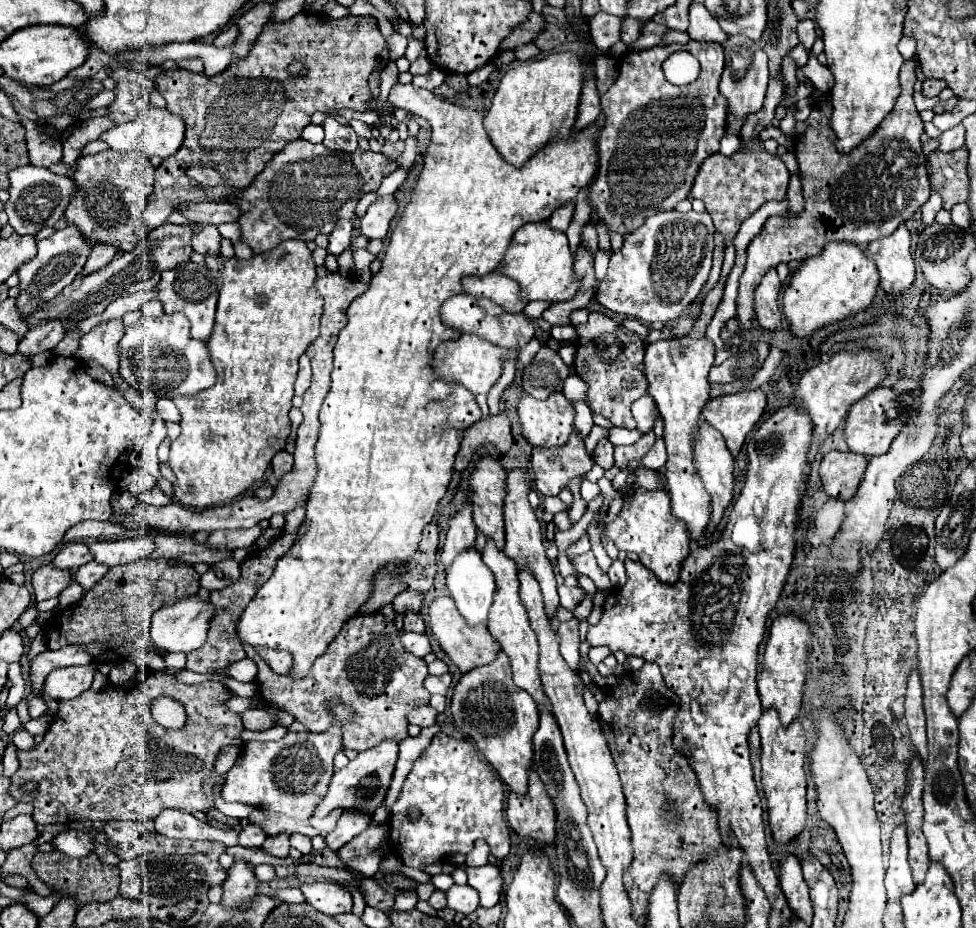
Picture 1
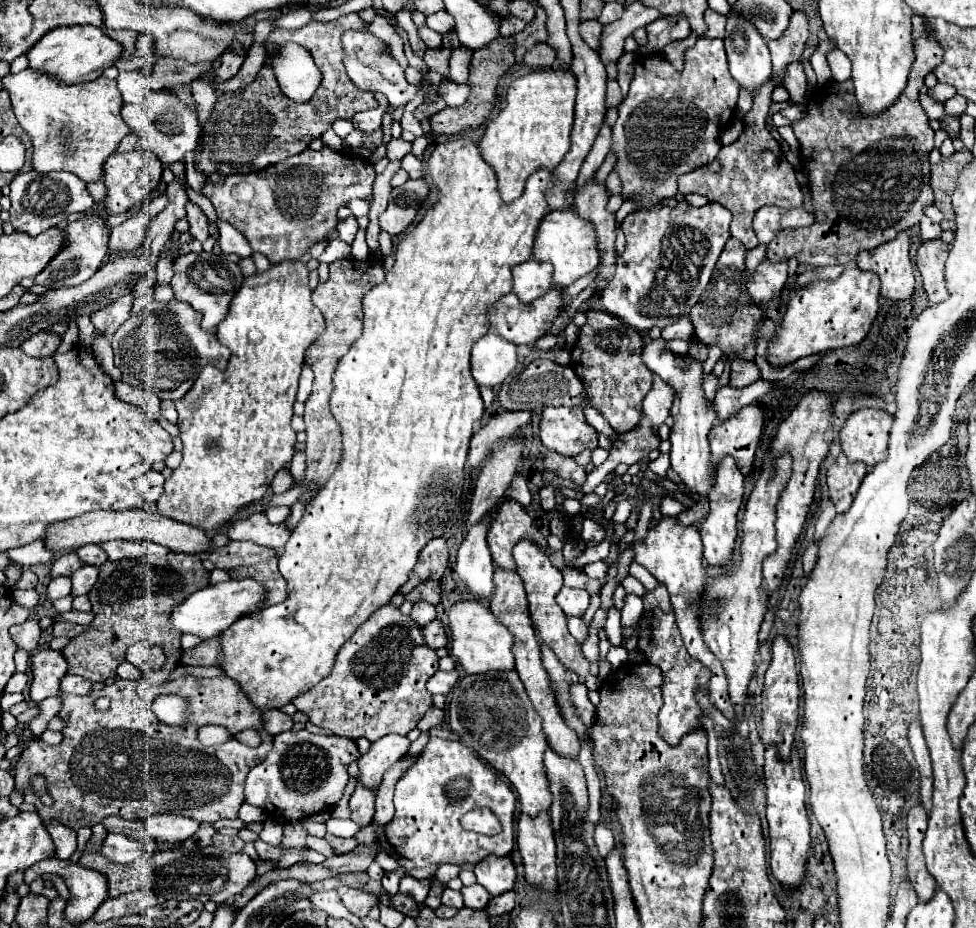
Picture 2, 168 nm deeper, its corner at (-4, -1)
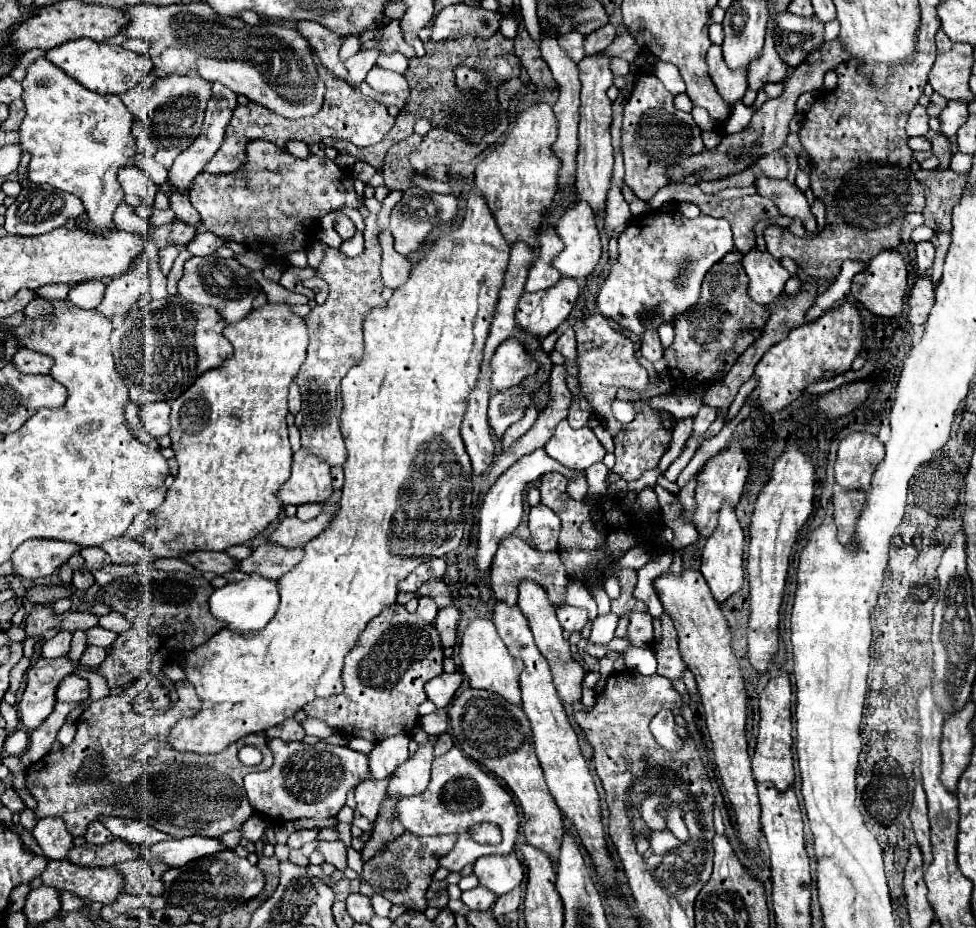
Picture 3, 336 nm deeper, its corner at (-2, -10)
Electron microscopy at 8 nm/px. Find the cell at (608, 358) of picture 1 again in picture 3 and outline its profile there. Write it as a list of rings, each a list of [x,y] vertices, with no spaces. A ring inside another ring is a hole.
[[[594,314],[590,318],[582,318],[574,324],[574,332],[578,336],[578,364],[580,364],[580,384],[586,398],[592,402],[594,414],[602,420],[602,424],[616,434],[622,424],[614,420],[612,416],[612,402],[616,398],[618,388],[632,388],[632,390],[644,390],[648,386],[648,374],[646,370],[636,362],[632,342],[622,336],[620,332],[612,330],[608,320],[600,314]]]

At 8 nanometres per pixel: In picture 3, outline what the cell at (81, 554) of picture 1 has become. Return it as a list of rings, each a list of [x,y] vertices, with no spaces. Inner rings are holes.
[[[82,548],[80,554],[84,556],[88,570],[98,570],[104,564],[110,564],[110,556],[100,548]]]

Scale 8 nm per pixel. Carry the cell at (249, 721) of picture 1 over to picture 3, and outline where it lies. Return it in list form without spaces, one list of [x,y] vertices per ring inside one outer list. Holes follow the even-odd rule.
[[[288,718],[288,720],[284,720],[284,724],[278,724],[278,726],[268,728],[266,730],[266,736],[268,738],[280,738],[280,740],[292,742],[292,740],[304,740],[306,732],[304,732],[302,724],[296,718]]]

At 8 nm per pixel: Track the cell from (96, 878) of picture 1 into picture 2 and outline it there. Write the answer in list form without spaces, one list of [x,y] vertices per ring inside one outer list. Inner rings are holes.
[[[98,853],[82,855],[78,863],[82,867],[100,871],[108,879],[108,897],[120,897],[124,893],[140,889],[140,881],[136,877],[136,873],[130,869],[130,865],[110,863],[106,857],[102,857]]]

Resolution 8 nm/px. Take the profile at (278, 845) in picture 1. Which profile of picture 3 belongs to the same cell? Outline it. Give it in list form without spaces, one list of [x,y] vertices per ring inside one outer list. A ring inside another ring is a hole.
[[[312,828],[312,830],[296,830],[288,838],[288,846],[290,848],[302,848],[304,844],[312,842],[316,836],[318,836],[318,830],[316,828]]]

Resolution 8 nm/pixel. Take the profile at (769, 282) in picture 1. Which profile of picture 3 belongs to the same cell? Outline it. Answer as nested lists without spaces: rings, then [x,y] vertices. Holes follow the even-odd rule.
[[[756,246],[742,254],[742,266],[750,278],[750,296],[758,304],[774,302],[784,292],[784,284],[790,278],[788,270],[772,254]]]

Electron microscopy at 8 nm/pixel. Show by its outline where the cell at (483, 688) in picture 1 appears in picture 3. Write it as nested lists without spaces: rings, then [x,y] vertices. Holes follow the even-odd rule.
[[[468,688],[450,704],[448,716],[452,732],[456,736],[456,744],[464,750],[464,754],[492,774],[496,774],[498,778],[502,778],[520,800],[524,812],[524,834],[528,844],[546,852],[548,858],[558,864],[560,844],[566,834],[564,818],[548,792],[540,762],[534,754],[530,722],[522,708],[508,704],[502,696],[496,696],[492,692]]]

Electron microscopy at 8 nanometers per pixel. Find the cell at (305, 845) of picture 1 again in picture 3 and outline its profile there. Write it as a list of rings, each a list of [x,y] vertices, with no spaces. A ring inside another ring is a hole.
[[[336,840],[336,842],[322,842],[318,846],[318,850],[324,854],[326,862],[334,864],[338,870],[344,870],[346,868],[346,844]]]

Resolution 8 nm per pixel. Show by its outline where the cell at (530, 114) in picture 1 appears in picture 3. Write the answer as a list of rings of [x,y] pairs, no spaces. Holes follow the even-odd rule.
[[[548,104],[532,106],[532,108],[524,110],[522,114],[518,114],[518,120],[516,120],[516,126],[512,128],[512,134],[504,140],[502,146],[498,146],[494,152],[490,152],[476,168],[474,184],[480,190],[482,198],[486,200],[500,232],[508,244],[524,242],[528,248],[532,248],[536,244],[536,232],[540,228],[542,216],[544,216],[546,208],[550,206],[550,200],[554,198],[556,186],[558,186],[556,176],[560,170],[560,160],[552,152],[552,144],[556,140],[556,134],[558,134],[558,126],[556,126],[552,106],[548,106]]]

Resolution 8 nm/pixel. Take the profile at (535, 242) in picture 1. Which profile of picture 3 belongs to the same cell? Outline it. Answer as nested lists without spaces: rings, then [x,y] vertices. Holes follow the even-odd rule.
[[[576,202],[572,208],[568,208],[558,224],[556,224],[556,232],[562,238],[562,242],[566,244],[566,248],[556,256],[554,266],[560,270],[562,276],[570,276],[570,278],[586,278],[594,266],[600,260],[602,254],[602,244],[600,244],[600,234],[598,234],[598,226],[596,226],[596,218],[592,208],[588,208],[588,204],[584,202]]]

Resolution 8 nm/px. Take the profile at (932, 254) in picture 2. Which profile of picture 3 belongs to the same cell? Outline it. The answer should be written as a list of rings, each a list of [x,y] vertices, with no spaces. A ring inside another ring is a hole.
[[[918,278],[908,298],[908,322],[924,324],[934,304],[934,286],[928,278]]]

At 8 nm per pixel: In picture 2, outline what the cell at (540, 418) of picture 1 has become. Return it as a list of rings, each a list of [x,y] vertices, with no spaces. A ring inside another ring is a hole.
[[[546,407],[540,415],[538,437],[548,451],[556,451],[562,455],[578,455],[586,447],[590,447],[590,449],[598,447],[596,429],[584,419],[582,409],[578,409],[578,407]]]

